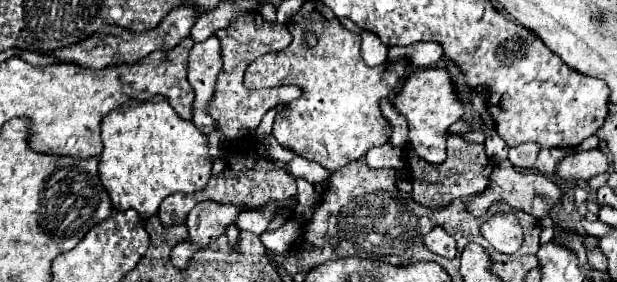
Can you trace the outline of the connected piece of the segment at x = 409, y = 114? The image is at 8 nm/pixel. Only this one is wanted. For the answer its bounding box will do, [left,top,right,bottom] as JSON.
[394,67,464,163]

